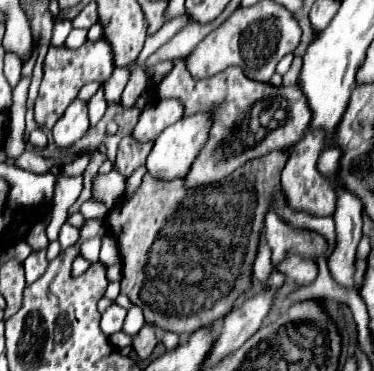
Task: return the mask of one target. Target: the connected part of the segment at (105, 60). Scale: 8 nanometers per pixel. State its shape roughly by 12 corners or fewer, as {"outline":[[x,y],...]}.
{"outline":[[107,41],[51,47],[35,103],[49,131],[89,81],[107,81]]}

